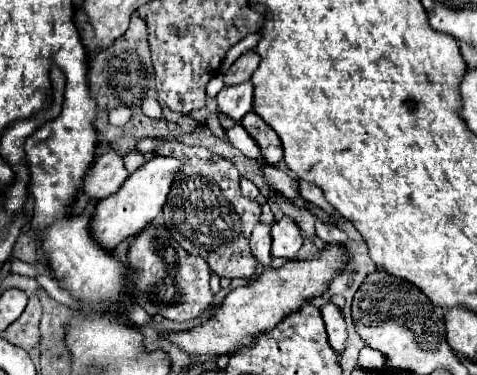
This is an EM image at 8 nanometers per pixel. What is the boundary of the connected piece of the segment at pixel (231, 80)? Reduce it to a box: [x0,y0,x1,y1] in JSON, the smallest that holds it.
[225,50,261,86]

